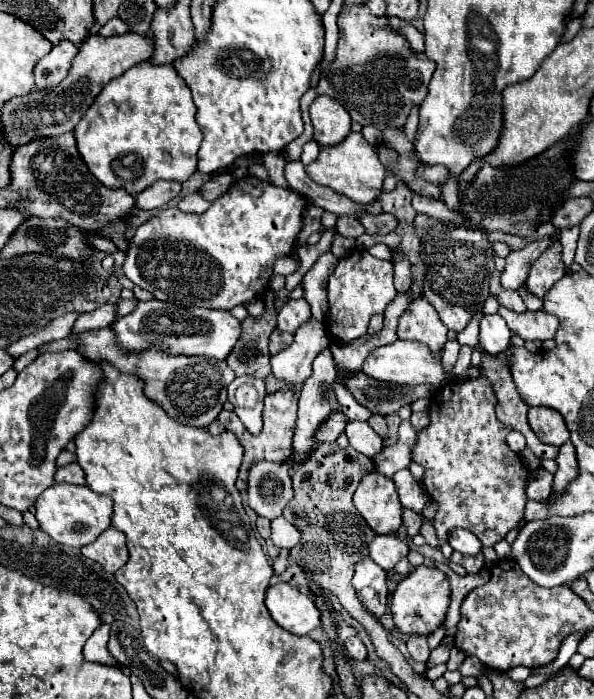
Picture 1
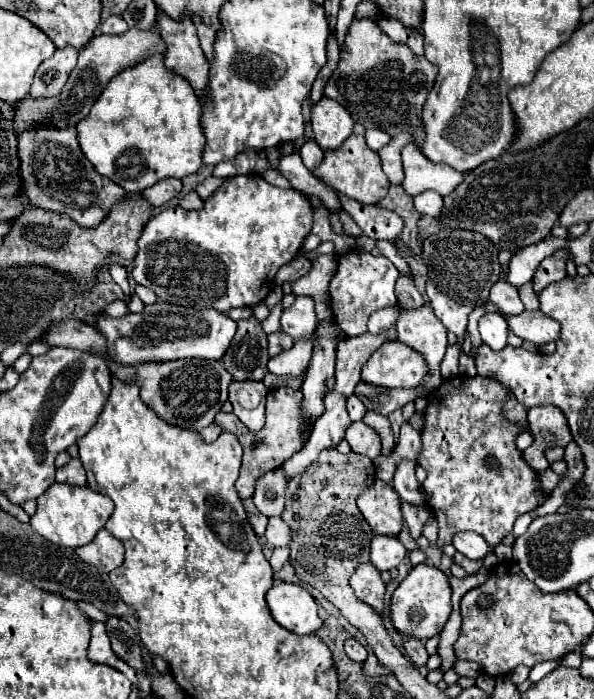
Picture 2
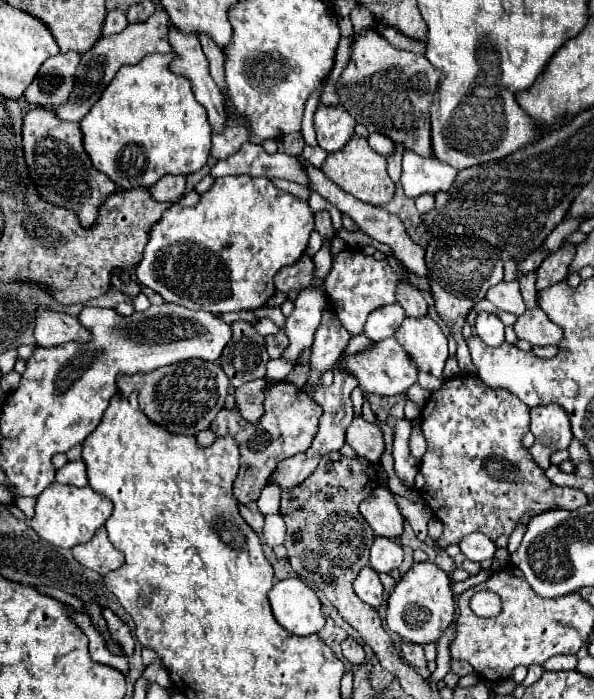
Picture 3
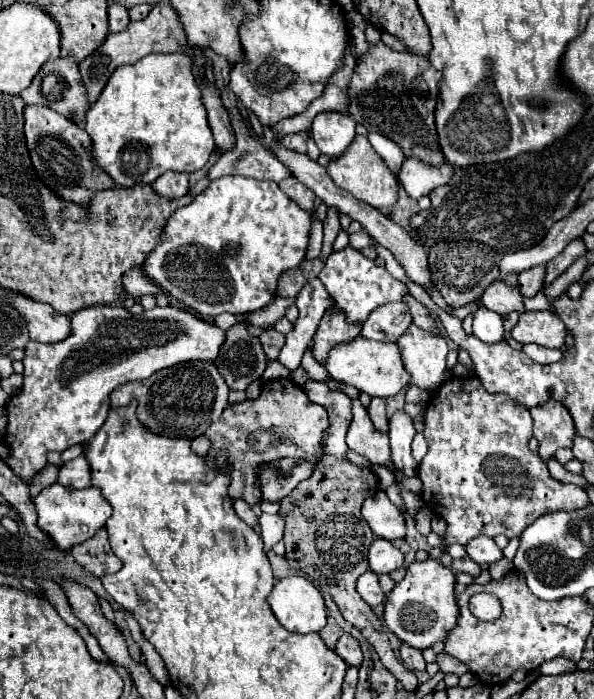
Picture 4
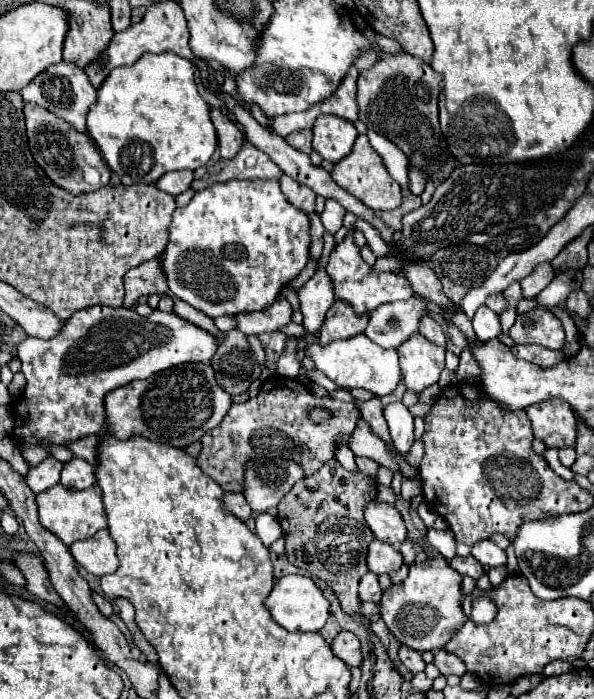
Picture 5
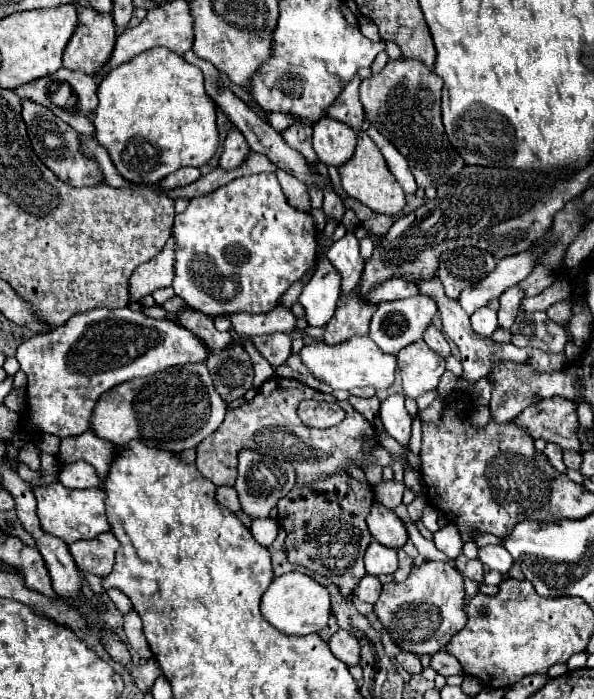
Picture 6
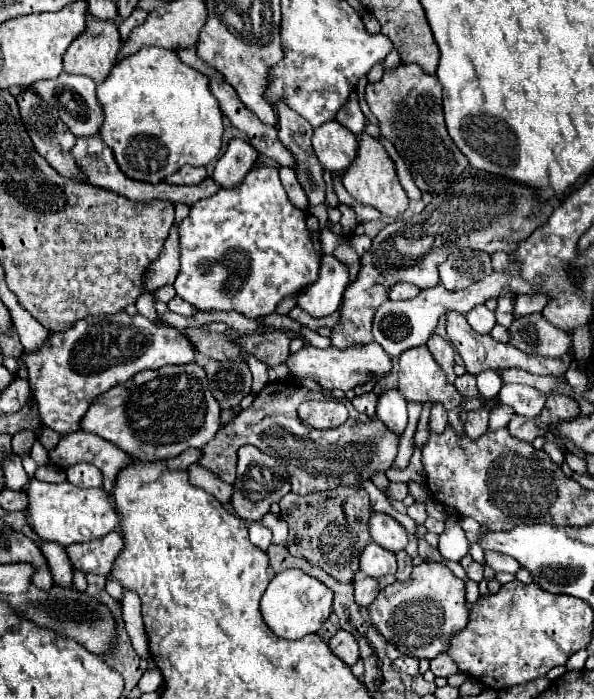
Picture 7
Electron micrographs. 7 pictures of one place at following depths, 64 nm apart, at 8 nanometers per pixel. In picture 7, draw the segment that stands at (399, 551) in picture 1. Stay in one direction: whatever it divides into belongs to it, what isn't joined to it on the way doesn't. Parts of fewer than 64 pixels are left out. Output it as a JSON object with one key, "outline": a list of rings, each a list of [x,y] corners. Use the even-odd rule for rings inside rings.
{"outline":[[[370,542],[360,556],[360,568],[372,578],[396,574],[396,556],[394,552],[384,550],[376,542]]]}

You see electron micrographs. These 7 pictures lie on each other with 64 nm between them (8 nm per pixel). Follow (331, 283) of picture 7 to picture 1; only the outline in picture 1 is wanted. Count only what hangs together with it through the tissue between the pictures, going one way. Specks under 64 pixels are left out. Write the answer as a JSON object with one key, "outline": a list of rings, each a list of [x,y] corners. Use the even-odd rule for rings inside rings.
{"outline":[[[304,298],[300,300],[288,300],[278,310],[278,328],[294,334],[298,326],[302,326],[310,318],[310,306]]]}

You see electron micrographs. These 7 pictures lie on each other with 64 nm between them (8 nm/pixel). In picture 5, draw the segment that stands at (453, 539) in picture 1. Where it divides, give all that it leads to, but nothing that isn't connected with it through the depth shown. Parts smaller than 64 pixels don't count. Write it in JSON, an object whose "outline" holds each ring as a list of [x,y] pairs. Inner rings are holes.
{"outline":[[[480,540],[472,546],[472,556],[482,564],[482,566],[504,566],[506,564],[506,552],[502,548],[498,548],[494,542],[490,540]]]}

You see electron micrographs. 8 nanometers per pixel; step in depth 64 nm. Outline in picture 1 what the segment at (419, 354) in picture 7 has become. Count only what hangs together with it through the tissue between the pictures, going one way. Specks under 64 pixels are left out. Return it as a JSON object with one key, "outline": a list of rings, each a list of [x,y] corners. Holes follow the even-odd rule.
{"outline":[[[424,296],[412,300],[398,322],[398,338],[418,340],[436,356],[440,356],[440,348],[446,344],[446,332],[448,328],[440,322],[438,312]]]}

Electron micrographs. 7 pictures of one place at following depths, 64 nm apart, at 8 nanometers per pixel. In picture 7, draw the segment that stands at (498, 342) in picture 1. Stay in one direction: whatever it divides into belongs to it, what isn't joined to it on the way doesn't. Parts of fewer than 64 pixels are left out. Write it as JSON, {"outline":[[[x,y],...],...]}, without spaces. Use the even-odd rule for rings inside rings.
{"outline":[[[476,306],[474,310],[470,310],[470,312],[466,314],[466,320],[468,320],[468,324],[470,324],[478,334],[490,334],[490,330],[492,330],[494,324],[496,324],[494,312],[488,310],[486,306]]]}

